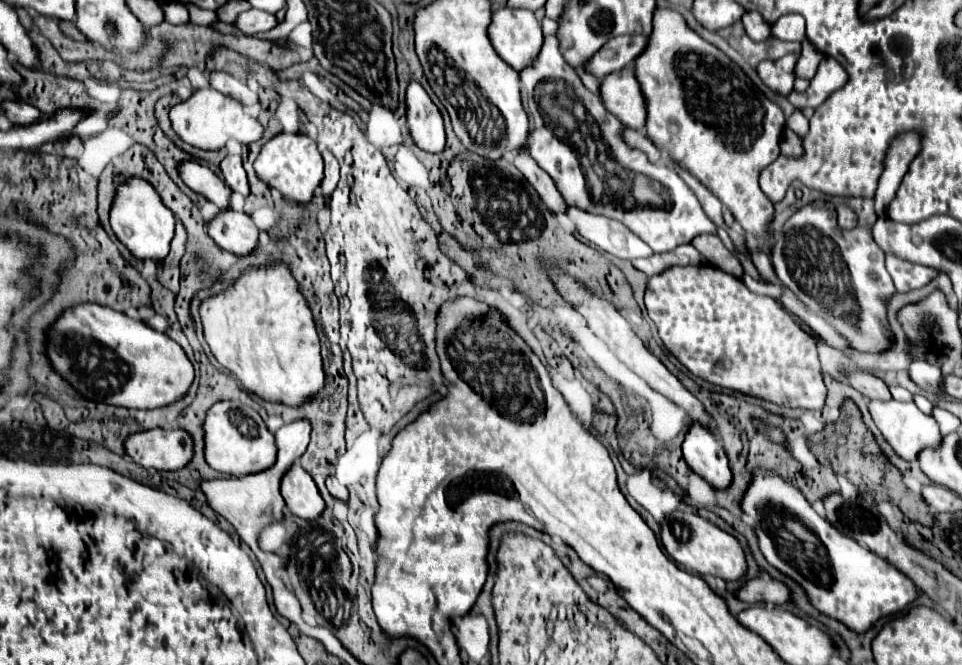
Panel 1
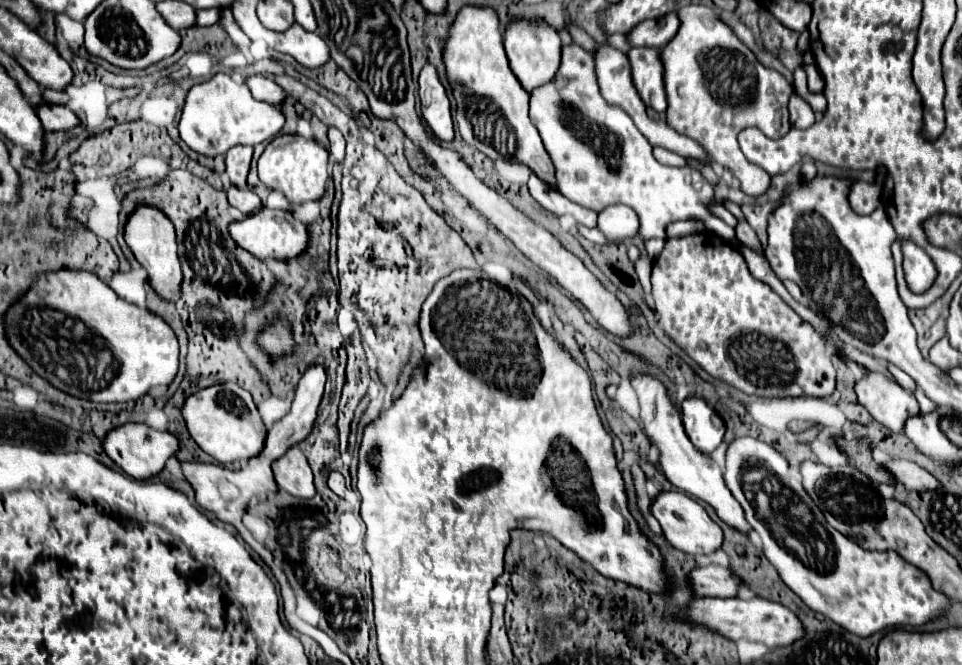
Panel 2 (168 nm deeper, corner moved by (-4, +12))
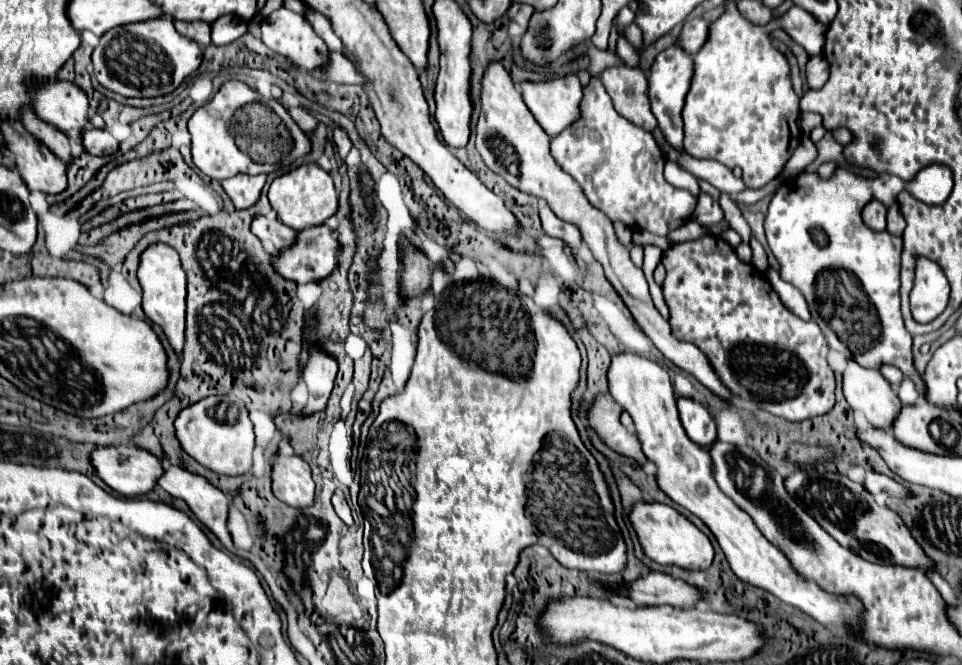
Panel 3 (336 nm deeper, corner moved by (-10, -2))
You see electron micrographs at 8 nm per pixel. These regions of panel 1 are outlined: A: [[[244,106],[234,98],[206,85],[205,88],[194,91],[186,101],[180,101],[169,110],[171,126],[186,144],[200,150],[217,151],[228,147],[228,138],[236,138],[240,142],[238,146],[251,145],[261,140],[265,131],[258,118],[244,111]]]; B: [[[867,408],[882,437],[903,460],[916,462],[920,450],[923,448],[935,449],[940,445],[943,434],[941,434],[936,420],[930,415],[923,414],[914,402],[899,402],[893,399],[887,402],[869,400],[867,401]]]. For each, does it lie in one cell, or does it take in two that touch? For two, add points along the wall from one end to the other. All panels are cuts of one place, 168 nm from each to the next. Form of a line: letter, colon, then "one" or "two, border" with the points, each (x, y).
A: one
B: one

